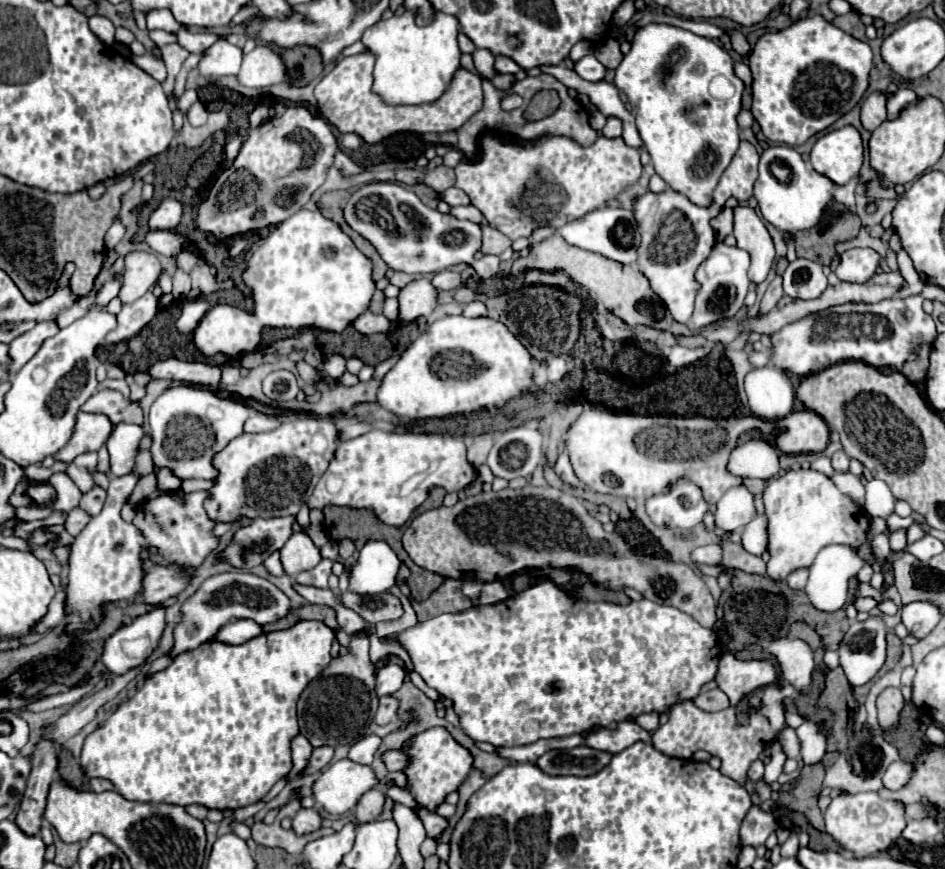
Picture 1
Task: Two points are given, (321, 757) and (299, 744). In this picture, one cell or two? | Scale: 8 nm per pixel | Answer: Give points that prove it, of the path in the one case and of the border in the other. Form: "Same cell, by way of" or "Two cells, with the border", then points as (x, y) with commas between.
Two cells, with the border (302, 772), (303, 769), (306, 767), (306, 764), (308, 764), (308, 760), (312, 755), (312, 750), (314, 750), (314, 747)

